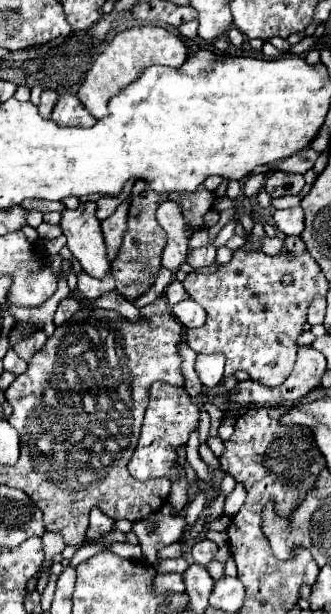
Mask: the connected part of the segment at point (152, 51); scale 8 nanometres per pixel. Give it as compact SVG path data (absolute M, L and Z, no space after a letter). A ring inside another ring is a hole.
M142 26L142 28L130 28L126 32L120 32L118 36L114 36L114 40L106 46L106 50L98 56L98 60L90 68L84 84L78 90L78 98L84 104L84 108L90 114L94 114L96 120L100 120L108 114L108 100L128 84L132 84L142 74L142 70L154 64L178 68L186 62L186 54L188 50L184 42L166 28Z

